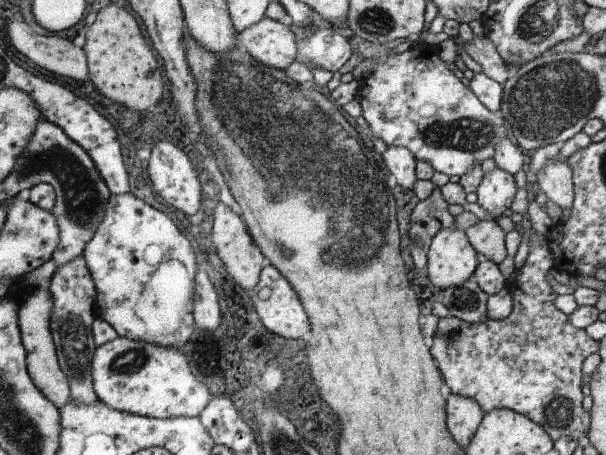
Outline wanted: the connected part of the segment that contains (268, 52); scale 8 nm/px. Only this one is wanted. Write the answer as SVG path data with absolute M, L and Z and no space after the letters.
M268 17L240 32L240 46L266 67L287 69L299 53L290 26Z

